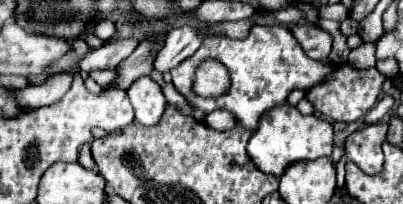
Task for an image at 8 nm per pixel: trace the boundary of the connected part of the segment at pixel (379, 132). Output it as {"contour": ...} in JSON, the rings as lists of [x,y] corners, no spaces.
{"contour":[[[371,124],[353,132],[345,142],[347,158],[353,160],[363,172],[381,172],[381,144],[385,142],[385,124]]]}

